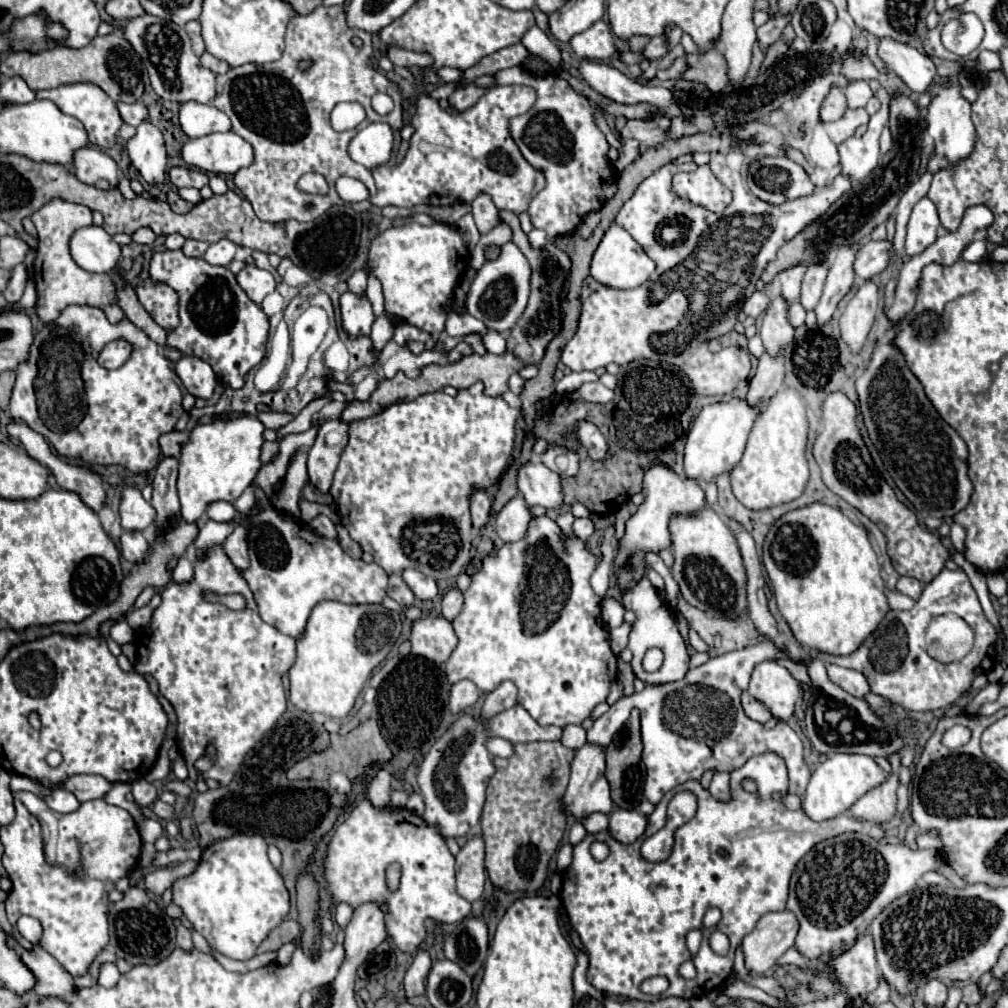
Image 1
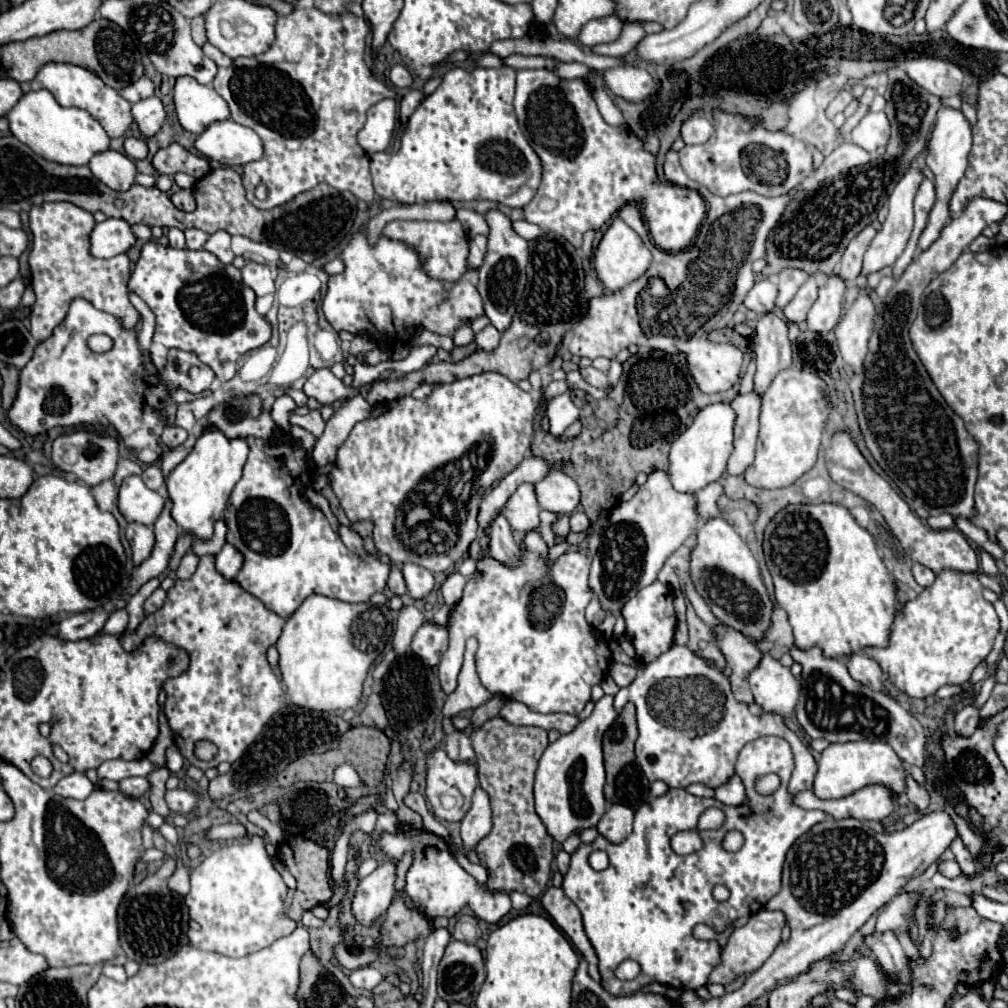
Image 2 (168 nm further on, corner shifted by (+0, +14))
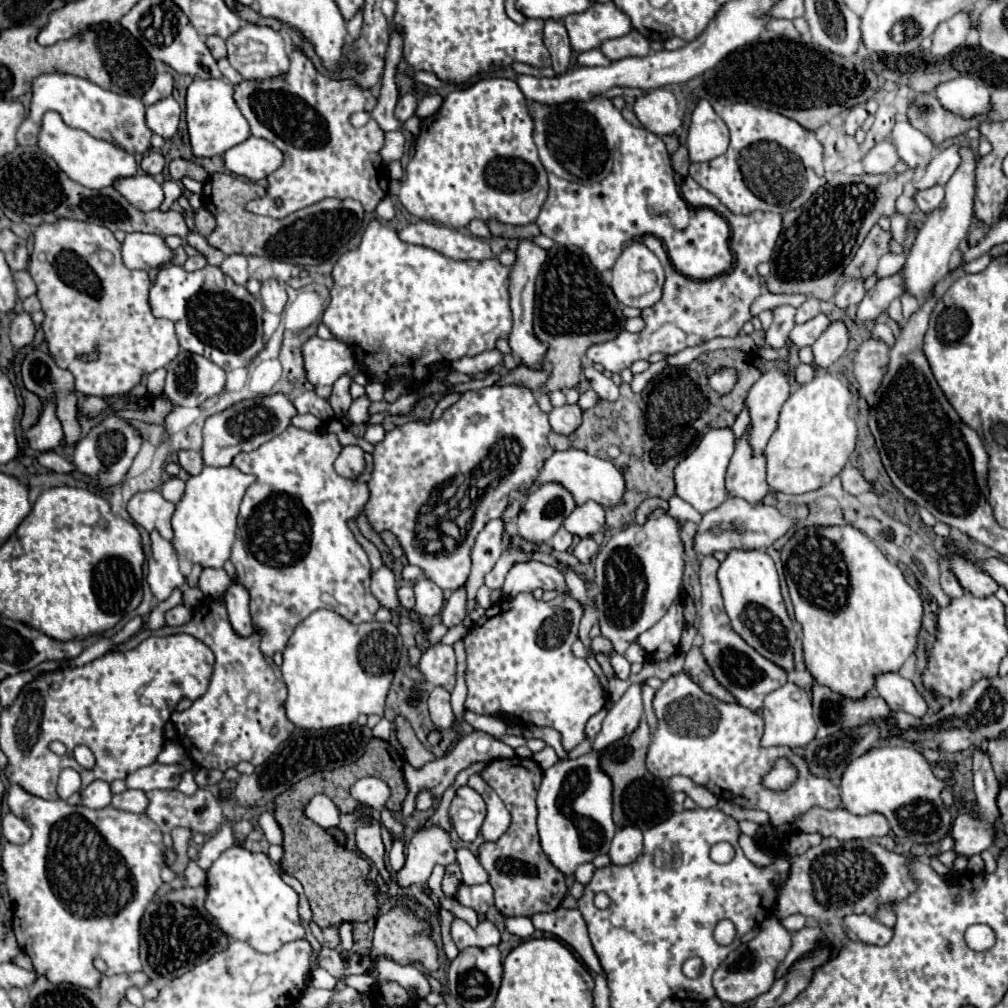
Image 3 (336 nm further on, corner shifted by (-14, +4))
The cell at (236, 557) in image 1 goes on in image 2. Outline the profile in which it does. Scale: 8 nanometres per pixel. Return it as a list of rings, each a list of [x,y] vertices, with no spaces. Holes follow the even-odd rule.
[[[226,542],[222,550],[216,554],[216,570],[226,578],[236,578],[240,568],[242,568],[242,554],[238,552],[238,548]]]

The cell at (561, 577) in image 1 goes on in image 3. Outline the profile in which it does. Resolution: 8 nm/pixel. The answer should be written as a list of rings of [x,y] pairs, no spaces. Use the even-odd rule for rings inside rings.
[[[518,594],[512,600],[500,600],[494,604],[478,624],[474,624],[464,638],[466,648],[466,684],[468,684],[468,698],[466,710],[486,716],[506,714],[508,718],[534,724],[534,726],[550,726],[560,732],[564,750],[572,750],[582,740],[586,740],[584,726],[590,716],[600,712],[608,700],[598,676],[592,672],[586,660],[574,658],[570,652],[572,642],[578,638],[578,624],[582,618],[582,604],[576,602],[572,596],[562,594],[556,600],[544,602],[534,600],[532,594]]]

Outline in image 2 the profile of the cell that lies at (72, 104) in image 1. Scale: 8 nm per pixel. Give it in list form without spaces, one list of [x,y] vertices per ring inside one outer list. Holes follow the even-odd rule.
[[[46,64],[32,80],[32,90],[40,90],[40,88],[50,90],[62,106],[78,106],[78,108],[84,108],[86,112],[90,112],[102,124],[102,128],[106,128],[106,134],[110,138],[120,138],[132,124],[130,102],[124,100],[116,90],[106,86],[96,74],[92,74],[90,70],[86,70],[82,66]]]

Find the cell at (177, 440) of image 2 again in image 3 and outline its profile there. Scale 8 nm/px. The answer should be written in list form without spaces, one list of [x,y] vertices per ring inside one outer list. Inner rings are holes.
[[[182,450],[182,452],[178,452],[178,464],[180,464],[190,476],[200,474],[200,470],[204,468],[202,454],[200,454],[200,452],[194,452],[194,450]]]

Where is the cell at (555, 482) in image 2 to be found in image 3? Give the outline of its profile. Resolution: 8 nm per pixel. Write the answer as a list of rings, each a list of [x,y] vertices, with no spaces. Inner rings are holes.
[[[586,502],[584,506],[576,506],[574,512],[564,520],[564,526],[574,536],[580,536],[580,538],[594,536],[606,526],[604,508],[596,502]]]

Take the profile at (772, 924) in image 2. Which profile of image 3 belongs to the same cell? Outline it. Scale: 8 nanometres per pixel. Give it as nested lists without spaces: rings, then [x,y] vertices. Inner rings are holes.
[[[776,916],[766,918],[760,924],[758,936],[746,944],[740,944],[736,950],[732,950],[732,954],[728,954],[726,960],[714,972],[712,986],[716,990],[716,996],[722,1002],[738,1006],[738,1004],[750,1002],[750,1000],[758,998],[760,994],[768,992],[770,986],[774,984],[774,972],[776,972],[778,964],[786,958],[790,946],[792,946],[790,932],[776,920]]]

